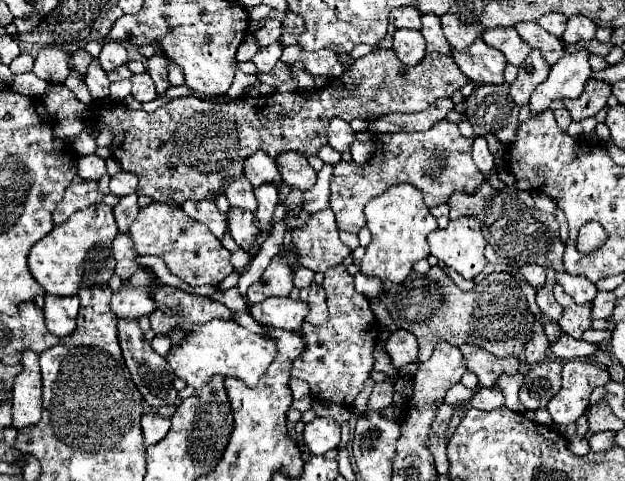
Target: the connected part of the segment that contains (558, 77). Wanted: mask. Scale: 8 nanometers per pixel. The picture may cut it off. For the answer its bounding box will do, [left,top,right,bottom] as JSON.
[529,51,591,115]

